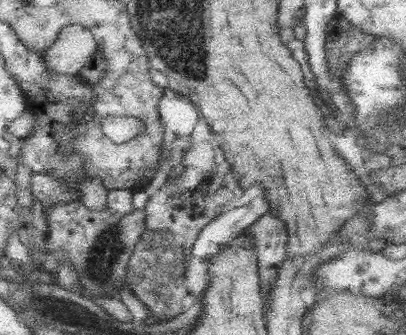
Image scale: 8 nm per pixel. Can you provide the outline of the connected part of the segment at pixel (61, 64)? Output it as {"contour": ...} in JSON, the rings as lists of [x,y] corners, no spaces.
{"contour":[[[69,25],[61,31],[54,45],[46,50],[44,57],[50,72],[77,76],[97,51],[97,42],[89,27]]]}

